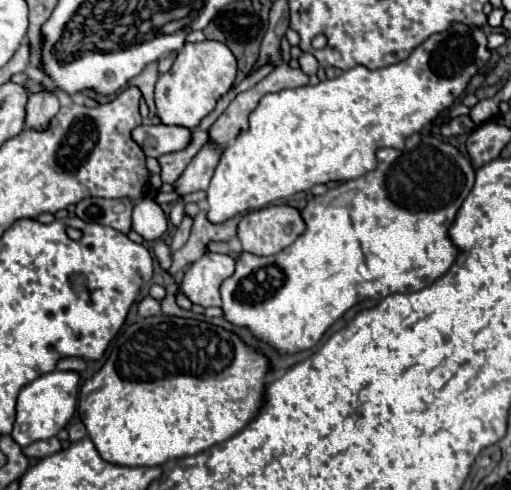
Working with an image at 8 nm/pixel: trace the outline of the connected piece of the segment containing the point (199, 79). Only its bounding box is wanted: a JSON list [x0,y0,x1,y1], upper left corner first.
[155,41,237,131]

